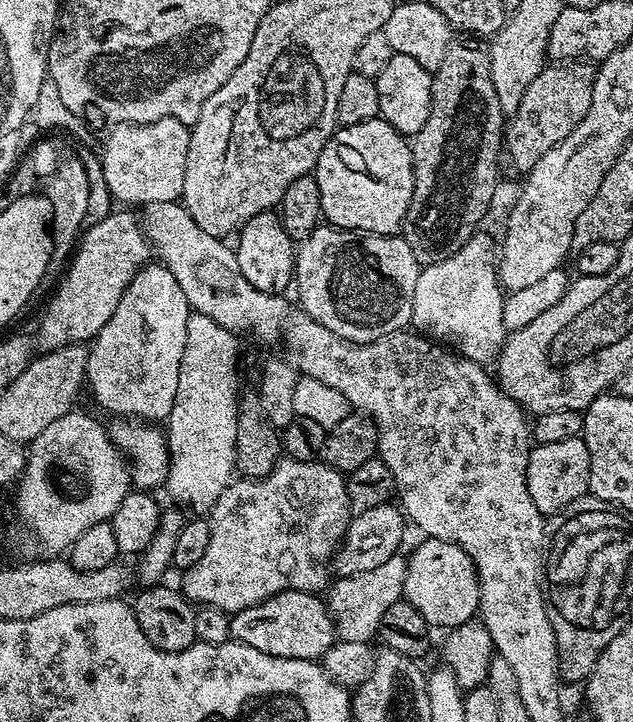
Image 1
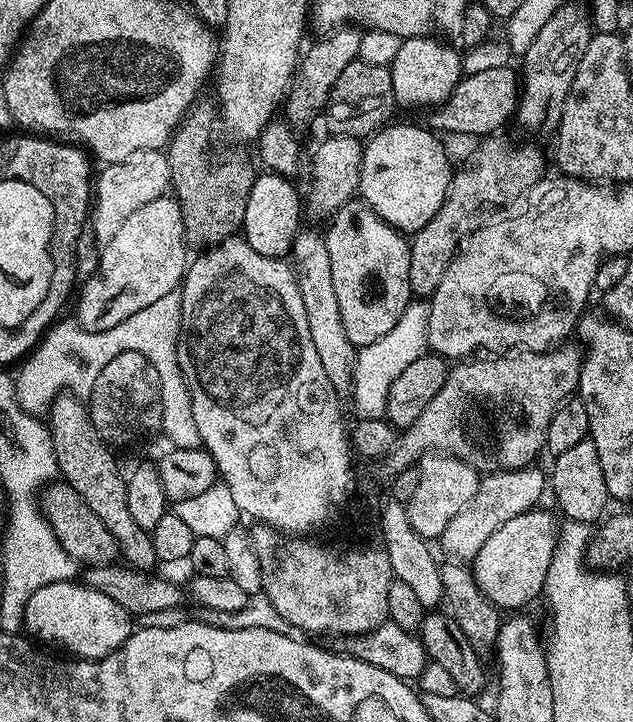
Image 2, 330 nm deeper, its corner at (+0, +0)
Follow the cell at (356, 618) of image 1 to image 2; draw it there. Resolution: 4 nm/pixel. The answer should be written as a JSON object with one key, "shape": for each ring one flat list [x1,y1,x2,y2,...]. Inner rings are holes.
{"shape":[[536,466,515,468,509,472,489,472,481,479,478,490,454,518,450,518,450,526,442,530,438,537,438,545,445,552,447,559,452,562,471,562,482,550,486,538,498,530,510,518,518,518,518,514,526,514,537,507,536,504,546,496,546,476,536,469]]}

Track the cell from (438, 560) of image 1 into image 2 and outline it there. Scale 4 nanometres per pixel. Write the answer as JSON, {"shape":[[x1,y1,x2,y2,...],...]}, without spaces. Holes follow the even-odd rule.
{"shape":[[533,510,510,518,486,542,470,562,470,567,484,597,501,610,524,610,531,600,539,601,544,579,550,570,558,539,558,520,548,512]]}

